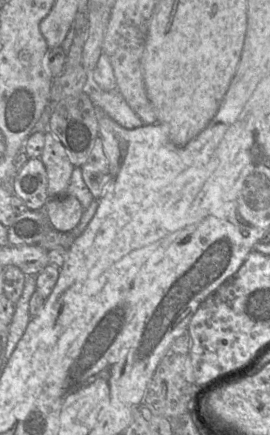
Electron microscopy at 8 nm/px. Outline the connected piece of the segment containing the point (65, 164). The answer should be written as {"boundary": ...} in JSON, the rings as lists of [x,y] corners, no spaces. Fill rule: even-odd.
{"boundary":[[[50,131],[45,132],[45,144],[40,159],[47,172],[49,198],[66,195],[75,166],[63,144]]]}

